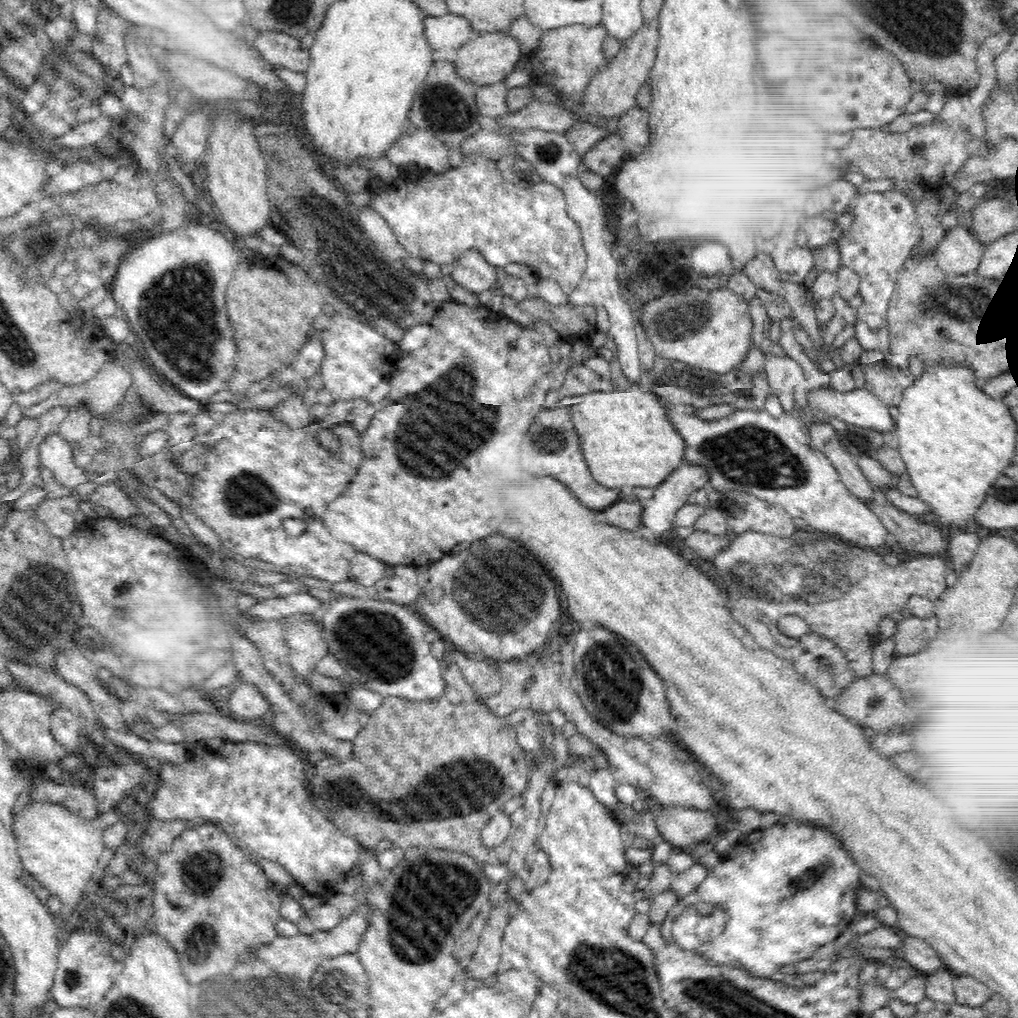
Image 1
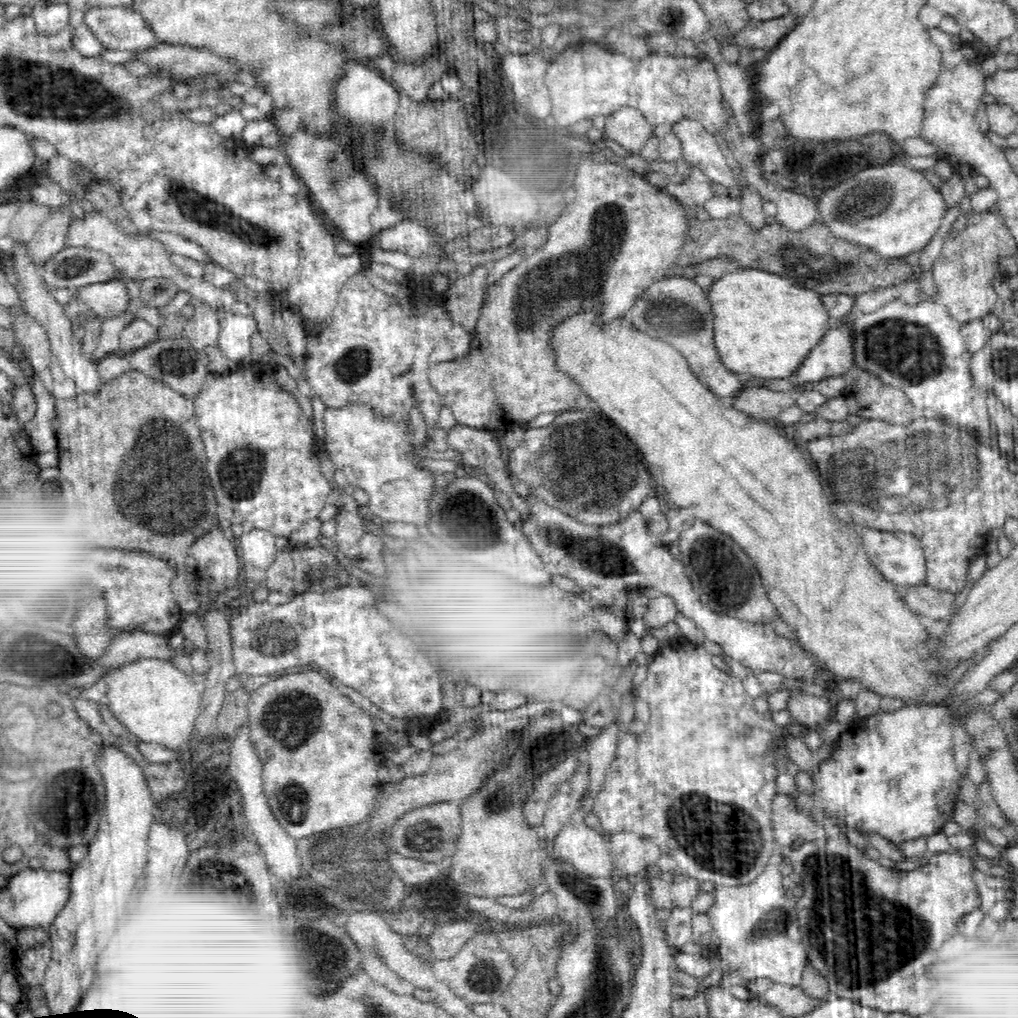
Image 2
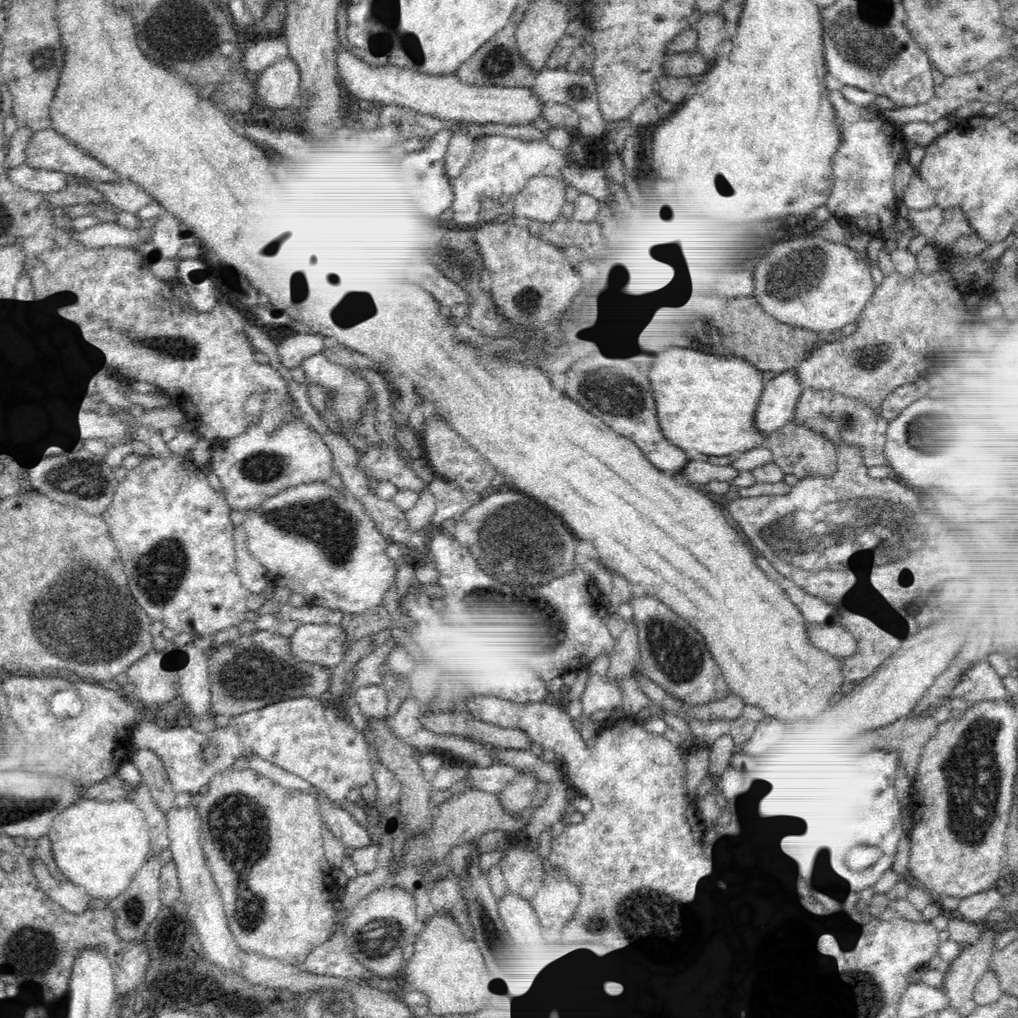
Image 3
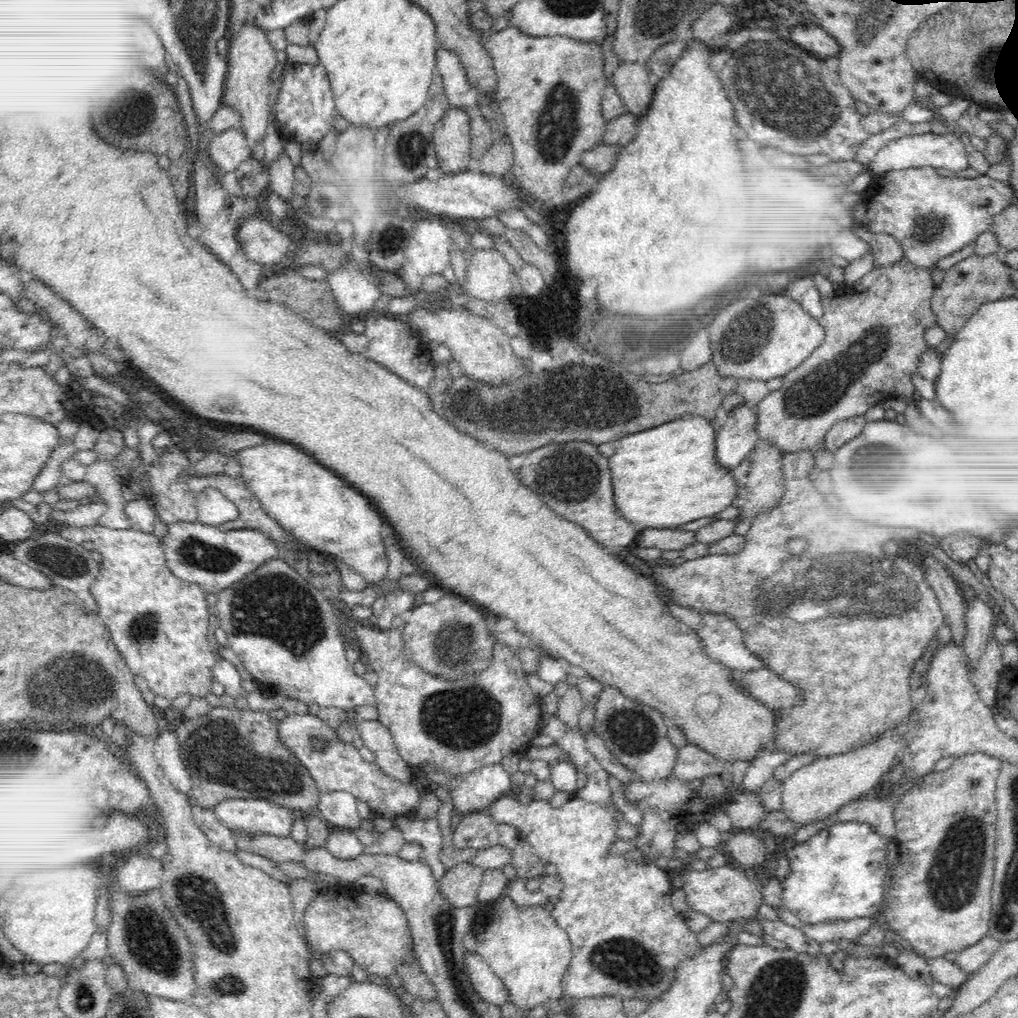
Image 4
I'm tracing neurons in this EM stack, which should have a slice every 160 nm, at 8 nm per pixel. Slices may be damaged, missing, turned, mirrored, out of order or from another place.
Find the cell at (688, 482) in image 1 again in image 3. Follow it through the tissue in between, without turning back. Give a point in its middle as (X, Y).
(778, 405)

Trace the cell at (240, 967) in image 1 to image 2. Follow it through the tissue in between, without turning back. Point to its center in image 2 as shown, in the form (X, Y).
(454, 777)

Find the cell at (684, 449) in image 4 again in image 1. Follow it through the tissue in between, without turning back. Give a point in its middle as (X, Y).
(625, 436)

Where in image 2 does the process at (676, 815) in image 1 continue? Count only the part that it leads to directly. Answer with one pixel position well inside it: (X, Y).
(808, 710)

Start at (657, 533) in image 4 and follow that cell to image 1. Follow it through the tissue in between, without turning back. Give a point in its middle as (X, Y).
(629, 517)

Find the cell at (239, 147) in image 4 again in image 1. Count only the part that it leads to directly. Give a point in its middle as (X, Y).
(191, 140)

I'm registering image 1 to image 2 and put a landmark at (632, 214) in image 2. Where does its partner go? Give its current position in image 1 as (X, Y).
(484, 344)

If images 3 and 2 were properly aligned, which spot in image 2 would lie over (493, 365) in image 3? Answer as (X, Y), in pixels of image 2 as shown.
(567, 274)

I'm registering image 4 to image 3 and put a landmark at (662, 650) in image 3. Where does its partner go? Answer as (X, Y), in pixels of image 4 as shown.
(606, 729)

